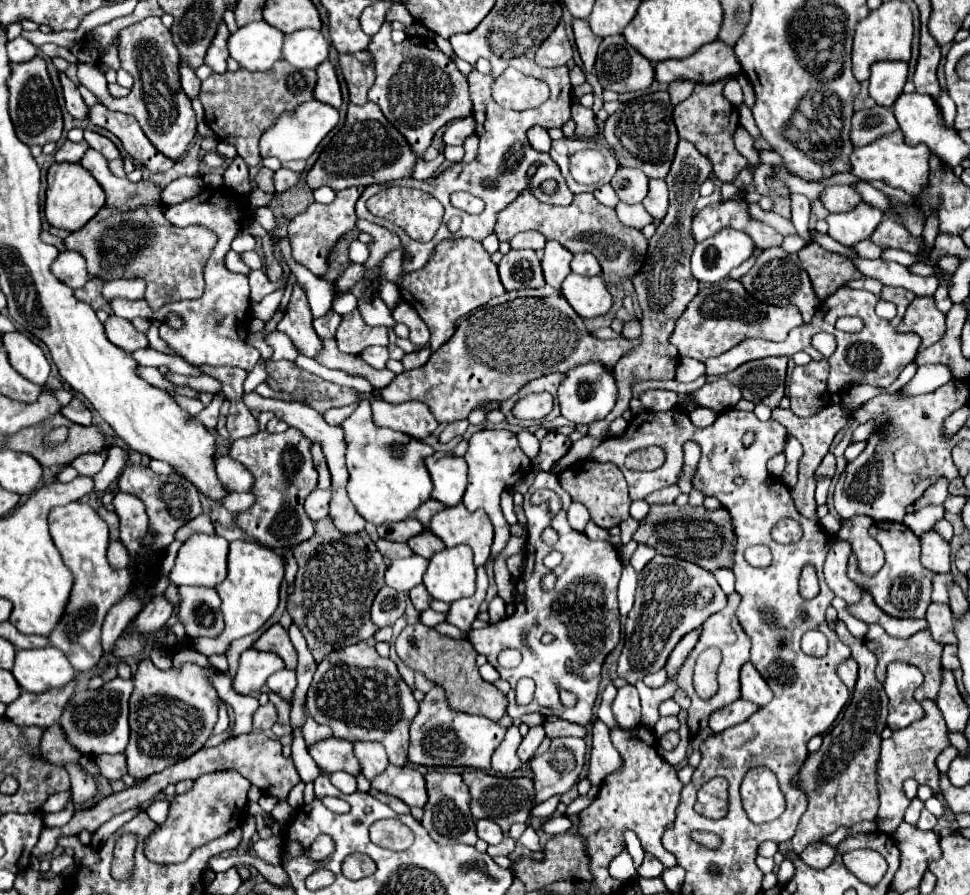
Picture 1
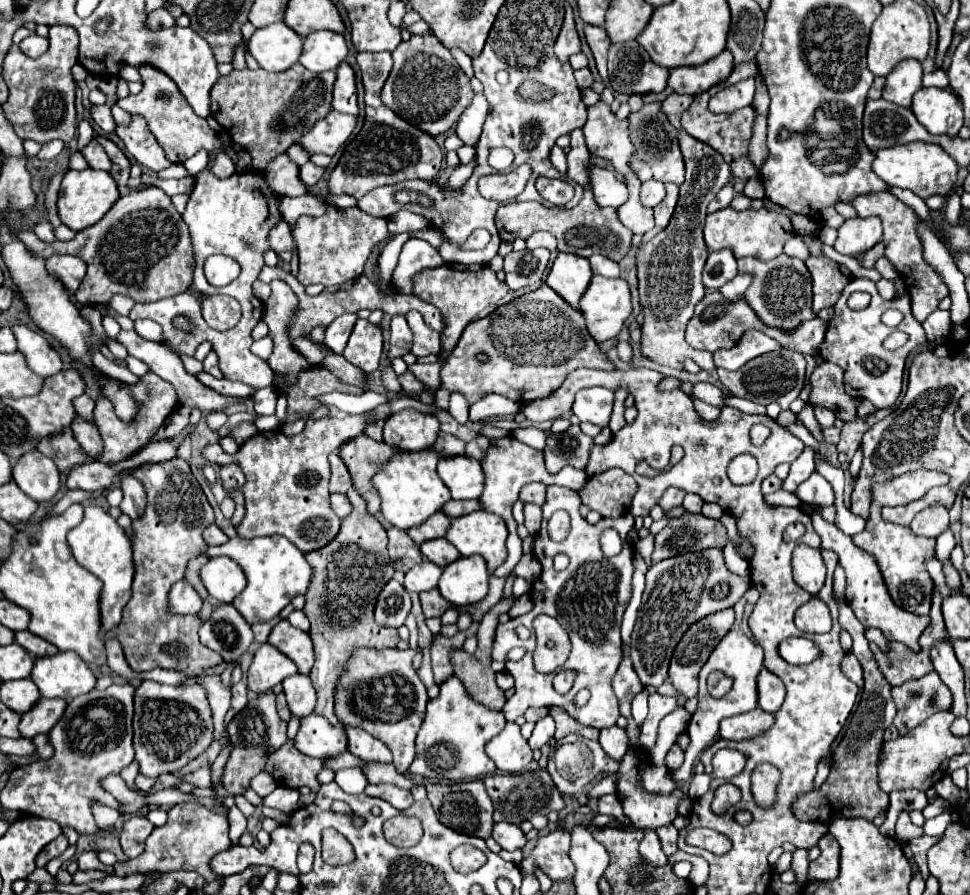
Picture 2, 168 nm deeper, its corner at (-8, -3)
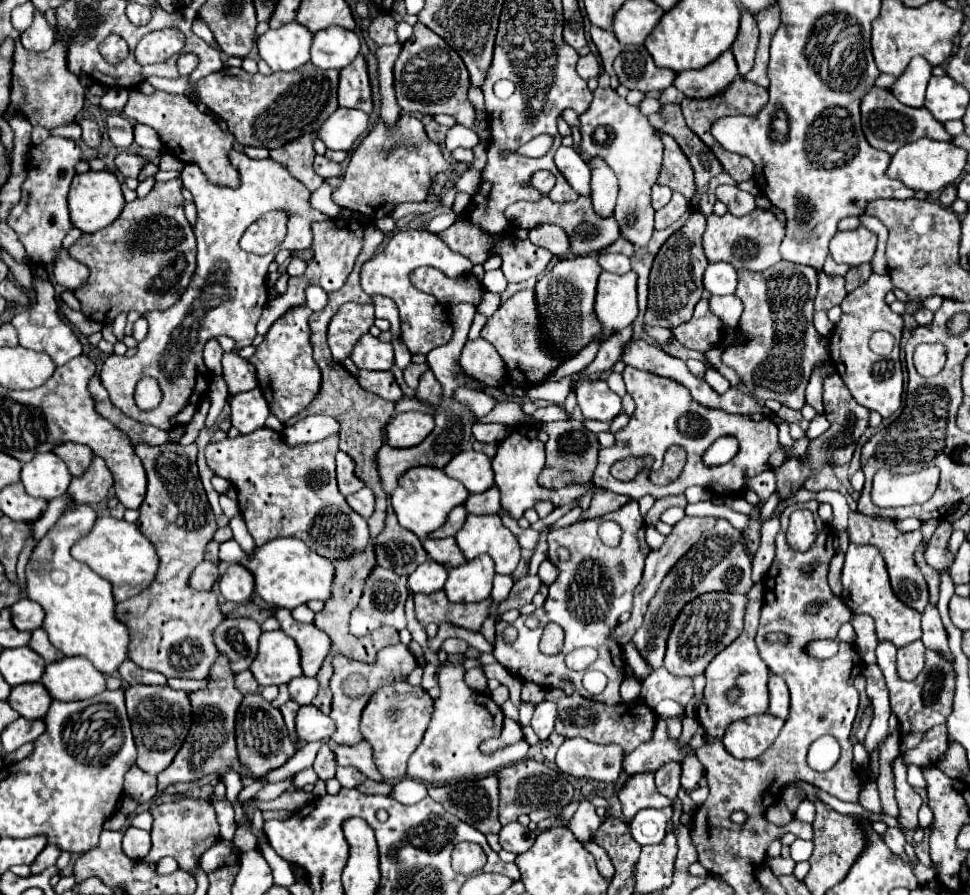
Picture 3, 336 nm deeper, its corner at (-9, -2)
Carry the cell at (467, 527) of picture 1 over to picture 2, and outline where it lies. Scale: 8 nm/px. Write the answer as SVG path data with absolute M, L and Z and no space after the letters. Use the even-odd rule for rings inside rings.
M476 511L452 519L452 527L446 535L462 557L476 553L482 555L488 563L490 575L506 561L506 537L506 523L488 511Z

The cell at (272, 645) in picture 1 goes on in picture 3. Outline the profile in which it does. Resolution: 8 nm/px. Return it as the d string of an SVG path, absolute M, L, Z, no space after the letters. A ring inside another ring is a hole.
M277 608L275 618L279 620L281 632L289 634L297 642L299 652L301 652L303 672L307 676L315 676L331 646L327 634L323 634L315 624L301 624L301 622L293 620L291 610L287 610L287 608L283 608L283 610Z

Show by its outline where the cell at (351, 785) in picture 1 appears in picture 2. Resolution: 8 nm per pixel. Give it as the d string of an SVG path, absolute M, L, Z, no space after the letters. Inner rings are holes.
M350 767L350 769L340 769L336 771L336 783L342 787L342 791L346 793L362 793L366 787L366 777L362 775L362 771L358 767Z

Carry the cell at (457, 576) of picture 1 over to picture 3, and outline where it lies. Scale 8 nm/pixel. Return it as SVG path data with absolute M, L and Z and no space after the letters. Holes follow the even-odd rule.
M477 556L461 566L449 570L443 586L451 602L483 602L493 588L493 562L487 556Z

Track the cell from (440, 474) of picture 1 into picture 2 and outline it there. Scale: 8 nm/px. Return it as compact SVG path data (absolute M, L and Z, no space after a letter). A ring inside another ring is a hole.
M442 457L438 463L438 475L450 489L452 499L478 499L482 495L482 465L472 457Z

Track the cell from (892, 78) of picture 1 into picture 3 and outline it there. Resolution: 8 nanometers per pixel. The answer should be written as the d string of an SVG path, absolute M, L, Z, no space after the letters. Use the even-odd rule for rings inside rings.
M913 58L907 70L891 86L891 92L905 106L919 108L925 102L925 88L929 78L931 78L931 64L925 58Z

